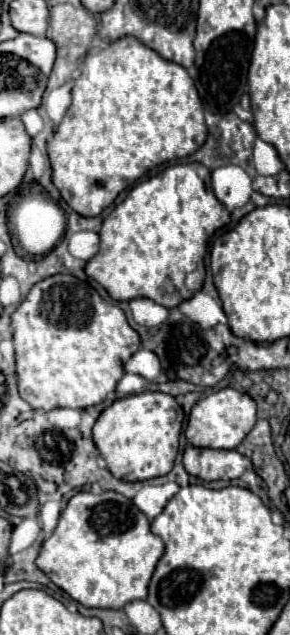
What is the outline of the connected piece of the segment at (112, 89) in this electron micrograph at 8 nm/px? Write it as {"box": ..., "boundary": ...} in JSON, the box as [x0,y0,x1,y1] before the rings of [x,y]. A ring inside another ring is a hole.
{"box":[47,37,207,217],"boundary":[[[121,37],[107,49],[85,57],[73,85],[71,102],[64,101],[59,109],[62,118],[71,105],[53,139],[47,143],[47,153],[53,169],[53,185],[59,189],[65,203],[83,217],[97,217],[121,191],[131,187],[149,169],[195,153],[207,139],[203,105],[189,73],[181,65],[159,57],[135,37]]]}

